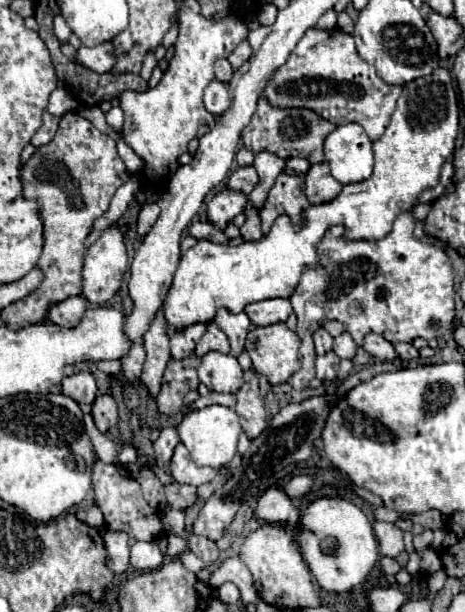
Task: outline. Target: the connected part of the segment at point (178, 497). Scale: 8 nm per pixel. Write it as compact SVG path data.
M167 484L165 486L165 496L167 496L167 504L171 508L177 508L177 510L185 510L187 506L191 506L197 496L195 496L197 488L195 486L187 486L187 484Z

